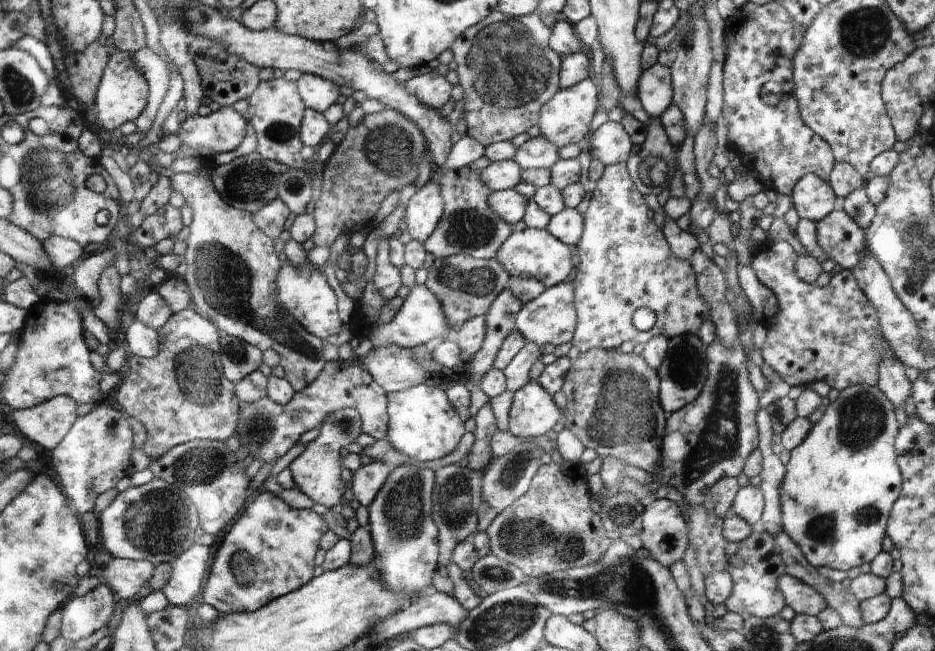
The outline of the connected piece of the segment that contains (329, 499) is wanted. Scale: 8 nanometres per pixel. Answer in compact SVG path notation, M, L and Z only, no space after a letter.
M354 408L343 409L329 415L321 427L320 436L306 445L306 450L288 466L295 487L304 493L314 503L319 503L331 509L342 500L346 484L340 478L340 450L354 443L361 432L361 419Z

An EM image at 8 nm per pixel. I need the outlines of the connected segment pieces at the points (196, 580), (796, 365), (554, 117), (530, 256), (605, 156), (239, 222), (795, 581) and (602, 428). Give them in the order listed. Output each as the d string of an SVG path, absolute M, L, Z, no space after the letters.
M196 544L178 558L174 564L173 580L162 590L167 595L171 605L184 607L198 594L203 595L212 556L214 556L212 547Z
M768 239L760 244L749 261L758 281L767 287L777 299L777 314L769 320L768 334L762 346L764 361L790 387L825 382L830 389L844 391L852 386L864 384L874 387L879 383L879 370L885 355L890 355L892 346L884 338L879 310L859 286L851 270L843 269L831 276L830 284L823 288L800 280L795 274L797 255L785 241Z
M589 77L568 89L560 89L559 93L542 109L542 117L538 126L541 135L558 148L567 144L580 144L580 140L588 134L588 126L590 126L590 120L594 118L596 108L598 108L598 90Z
M527 227L522 232L513 233L494 259L497 259L511 276L533 277L540 280L548 288L564 284L567 281L573 268L571 252L570 246L556 239L550 231Z
M604 122L591 136L591 156L606 165L626 163L632 150L630 138L621 124Z
M201 169L196 173L176 173L172 179L172 188L182 192L187 202L195 211L191 225L191 236L185 262L189 267L185 275L188 286L191 287L194 308L210 319L222 334L228 334L248 342L264 352L274 350L280 358L279 366L284 370L285 378L295 392L302 392L319 378L326 368L324 340L312 335L292 315L281 309L277 299L277 277L280 274L280 260L272 246L272 240L255 226L254 220L247 211L242 211L227 203L219 191L211 175L211 169Z
M784 574L779 579L778 589L784 596L786 605L792 608L796 615L817 616L828 608L826 600L814 587L794 575Z
M591 349L580 352L562 386L567 404L563 410L562 424L570 430L584 449L590 448L598 457L620 457L628 465L638 467L647 473L654 473L661 464L664 446L664 420L666 414L658 402L658 376L642 355L624 354L620 349Z

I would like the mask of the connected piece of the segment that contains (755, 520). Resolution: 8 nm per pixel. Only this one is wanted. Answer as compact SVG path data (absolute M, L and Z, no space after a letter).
M747 485L739 488L730 514L738 516L758 528L764 506L765 499L762 490L758 486Z

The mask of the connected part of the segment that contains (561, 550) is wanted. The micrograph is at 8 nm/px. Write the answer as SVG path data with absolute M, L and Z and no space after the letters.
M554 461L541 465L522 497L494 516L487 530L489 554L522 570L525 576L542 577L551 573L584 567L599 561L610 545L600 516L590 508L588 474L582 462Z

